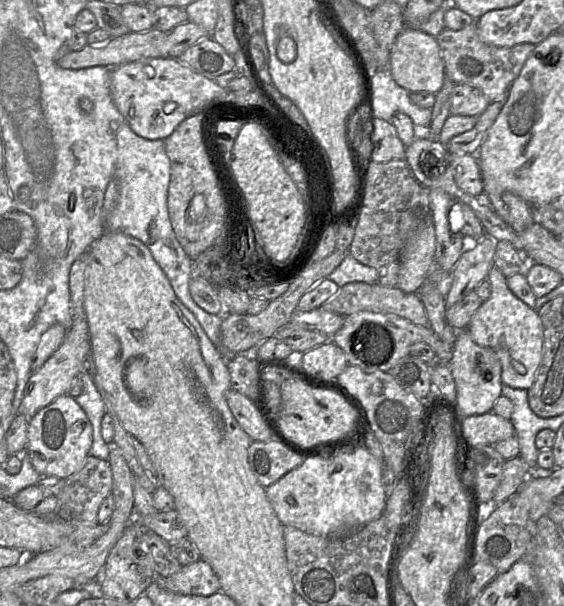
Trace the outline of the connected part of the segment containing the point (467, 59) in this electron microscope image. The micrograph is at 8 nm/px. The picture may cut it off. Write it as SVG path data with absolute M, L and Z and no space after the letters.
M477 20L454 31L445 28L437 37L445 74L455 84L467 84L480 90L490 103L495 102L518 77L526 60L537 45L524 43L513 47L496 47L479 39Z

